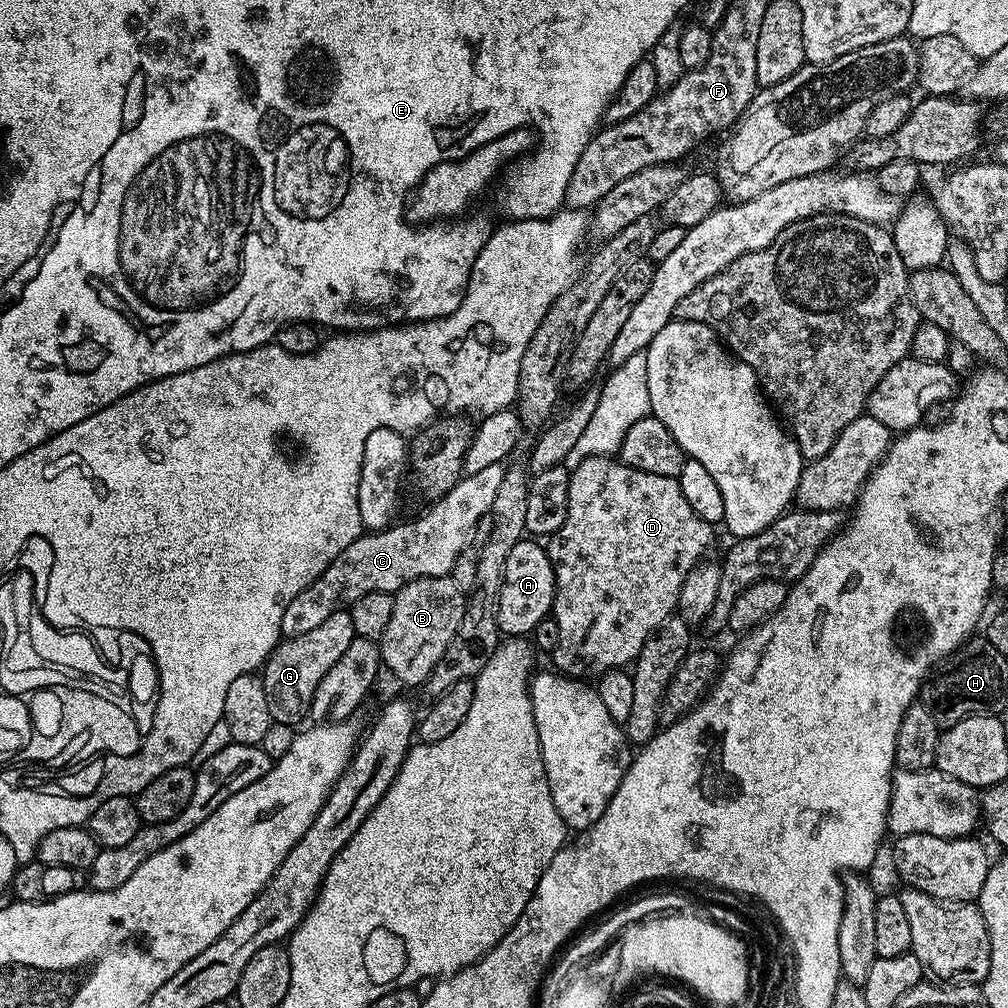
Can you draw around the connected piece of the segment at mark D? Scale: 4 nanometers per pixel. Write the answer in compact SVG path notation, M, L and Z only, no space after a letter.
M608 454L588 456L582 463L575 465L571 469L569 478L569 496L568 505L565 508L565 520L562 522L561 528L550 536L546 544L546 551L556 579L556 597L552 599L551 615L558 622L558 646L554 646L554 650L550 654L550 660L553 664L551 667L557 673L580 678L585 675L583 672L599 674L609 668L624 668L631 665L642 650L643 644L652 638L661 624L677 611L682 582L686 582L686 574L690 574L693 565L701 559L700 554L711 540L712 532L714 532L713 525L699 520L694 514L694 510L690 510L690 502L686 502L686 494L682 494L682 486L677 477L652 474L646 470L632 468L631 465L625 464L622 459L613 458Z

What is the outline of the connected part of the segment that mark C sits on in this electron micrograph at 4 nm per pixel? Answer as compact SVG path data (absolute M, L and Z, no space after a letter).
M495 464L478 470L478 474L461 475L459 482L446 495L433 499L429 503L432 505L417 520L408 520L405 524L396 522L383 530L362 534L357 540L350 542L350 546L346 546L346 550L342 550L338 558L332 560L331 566L323 569L315 579L303 585L298 598L294 598L290 606L284 608L282 622L278 625L279 631L285 637L306 634L306 630L314 630L314 626L320 626L332 612L350 606L358 598L362 598L362 594L371 592L394 594L402 586L422 576L449 575L458 554L462 554L464 547L470 543L472 532L478 526L478 522L491 513L494 494L498 494L498 486L502 486L504 470L504 464Z

